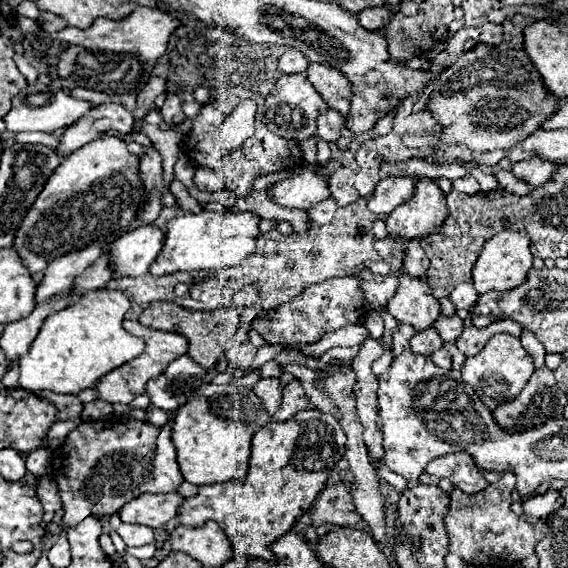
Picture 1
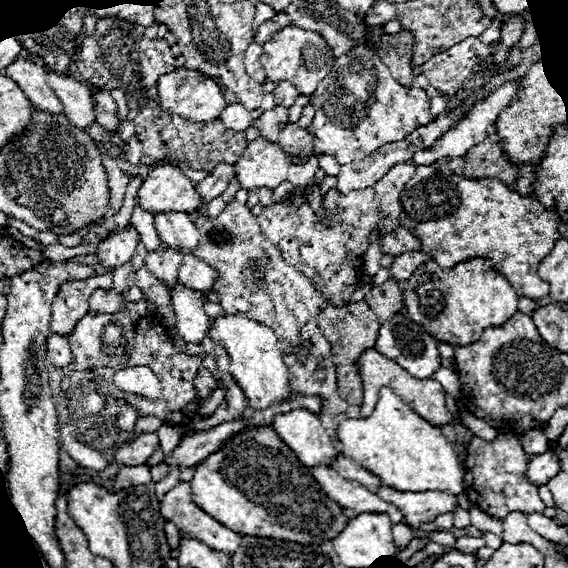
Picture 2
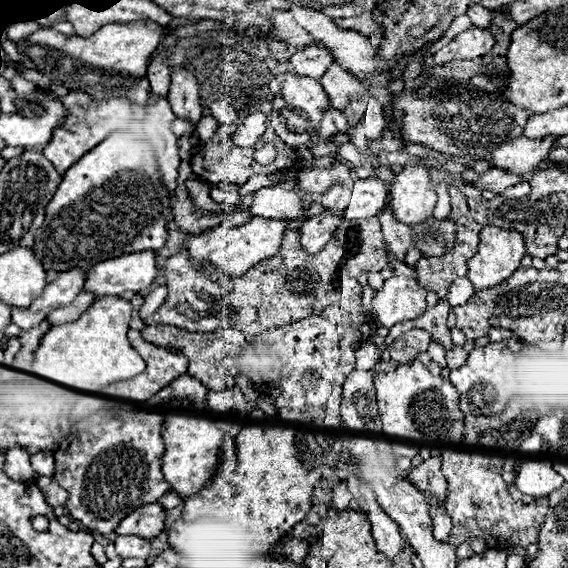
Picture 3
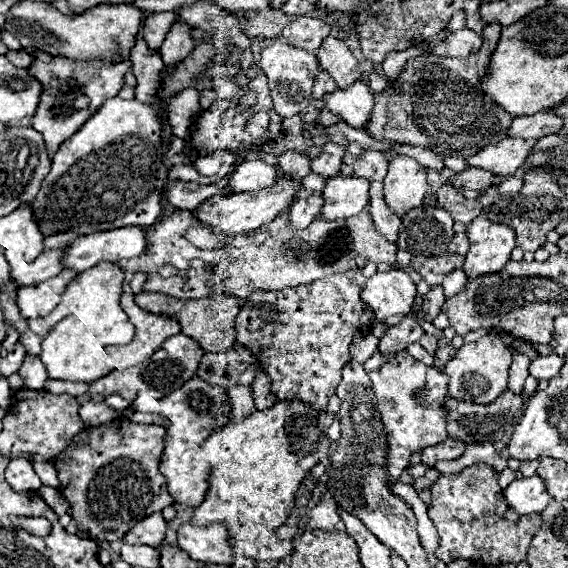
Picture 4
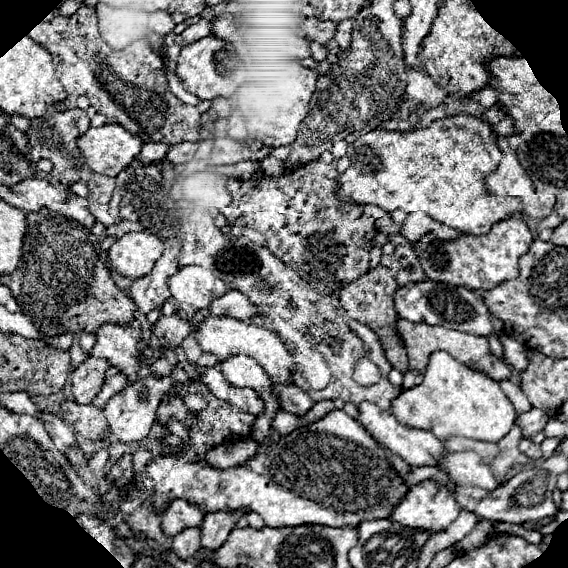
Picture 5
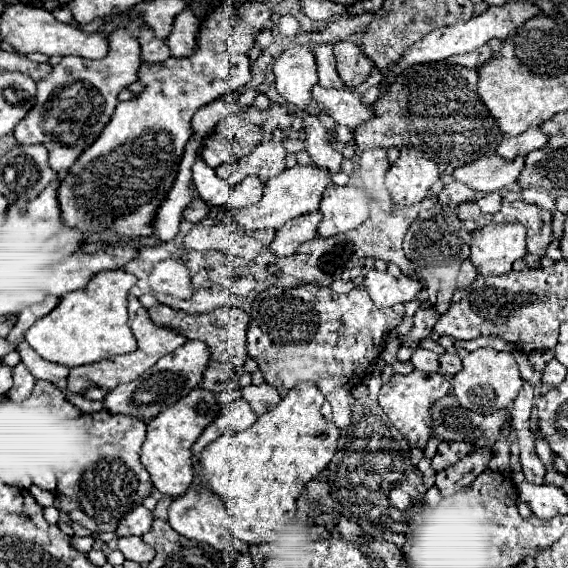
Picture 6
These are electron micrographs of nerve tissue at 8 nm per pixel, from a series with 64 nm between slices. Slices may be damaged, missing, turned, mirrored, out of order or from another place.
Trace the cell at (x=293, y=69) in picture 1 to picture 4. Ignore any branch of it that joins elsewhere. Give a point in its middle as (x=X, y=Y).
(x=309, y=33)

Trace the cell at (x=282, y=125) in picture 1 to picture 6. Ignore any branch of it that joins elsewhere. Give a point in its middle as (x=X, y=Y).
(x=296, y=72)

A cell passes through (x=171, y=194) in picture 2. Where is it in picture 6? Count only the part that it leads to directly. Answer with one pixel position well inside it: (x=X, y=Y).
(x=408, y=181)

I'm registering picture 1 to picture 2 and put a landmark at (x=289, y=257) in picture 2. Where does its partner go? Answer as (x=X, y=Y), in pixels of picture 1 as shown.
(x=315, y=289)

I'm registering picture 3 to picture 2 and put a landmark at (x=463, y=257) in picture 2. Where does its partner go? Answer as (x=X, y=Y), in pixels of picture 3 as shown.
(x=246, y=454)

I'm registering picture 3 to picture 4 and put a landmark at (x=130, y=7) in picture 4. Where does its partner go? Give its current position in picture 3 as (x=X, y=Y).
(x=138, y=33)

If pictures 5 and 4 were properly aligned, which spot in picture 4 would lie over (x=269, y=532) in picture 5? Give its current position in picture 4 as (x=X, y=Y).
(x=107, y=91)

